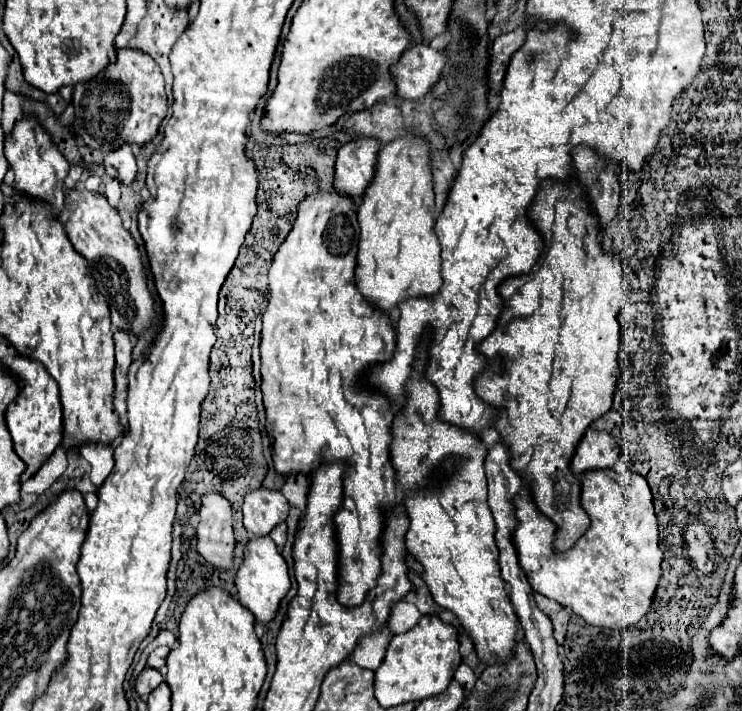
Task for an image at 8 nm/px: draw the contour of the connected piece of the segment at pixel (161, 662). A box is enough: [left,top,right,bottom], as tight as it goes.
[147,646,169,670]

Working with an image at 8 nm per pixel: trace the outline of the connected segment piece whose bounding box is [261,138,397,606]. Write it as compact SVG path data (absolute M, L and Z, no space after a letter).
M357 138L353 142L347 142L339 148L337 154L337 170L335 170L335 188L339 188L339 192L335 188L327 190L327 192L317 192L311 194L307 198L303 198L299 202L299 214L297 220L291 228L291 232L287 234L285 242L279 246L279 250L273 256L271 268L269 268L269 304L267 310L263 314L263 330L261 330L261 390L263 390L263 404L265 404L265 412L267 412L267 432L273 438L273 460L275 460L275 468L281 474L313 474L313 470L321 464L321 460L347 460L351 470L345 472L343 478L343 492L345 492L345 500L343 506L339 508L339 512L335 514L335 530L337 530L337 540L339 540L339 602L343 606L359 606L365 598L365 594L369 592L369 588L375 586L375 580L381 572L381 532L383 532L383 506L393 504L393 500L397 498L395 494L395 468L391 464L391 424L395 420L395 414L391 410L391 404L387 404L387 398L383 396L375 396L371 392L367 392L367 396L355 396L355 384L359 382L361 372L371 366L377 364L381 360L389 360L395 352L395 320L391 318L391 314L375 308L373 304L369 304L369 300L363 298L363 294L357 290L355 286L355 268L357 268L357 246L359 246L359 224L357 224L357 212L353 210L357 196L363 196L365 188L371 184L373 174L375 174L375 164L377 164L377 152L379 152L381 144L379 140L363 140Z

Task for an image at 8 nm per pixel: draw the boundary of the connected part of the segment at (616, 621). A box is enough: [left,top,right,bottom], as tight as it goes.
[515,426,663,628]

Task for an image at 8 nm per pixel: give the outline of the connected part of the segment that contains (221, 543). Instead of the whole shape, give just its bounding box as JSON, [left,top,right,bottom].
[197,494,235,568]

